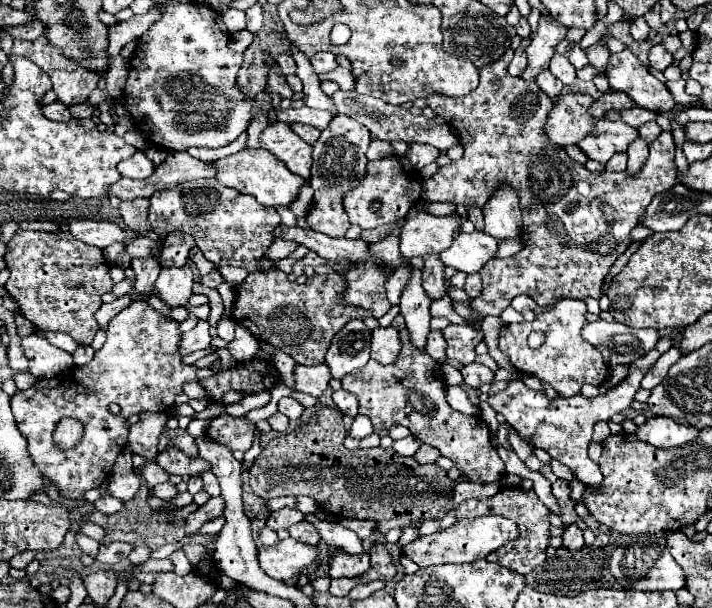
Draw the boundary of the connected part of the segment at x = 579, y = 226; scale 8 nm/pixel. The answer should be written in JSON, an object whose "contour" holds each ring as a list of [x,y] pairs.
{"contour":[[[509,48],[503,58],[493,64],[479,68],[479,86],[475,92],[463,98],[451,98],[441,94],[427,96],[429,108],[443,116],[449,126],[455,126],[461,146],[465,148],[463,158],[453,160],[447,166],[441,166],[431,178],[423,180],[421,200],[435,202],[453,202],[463,206],[483,206],[487,198],[501,186],[509,184],[521,204],[523,228],[521,242],[523,250],[515,256],[491,260],[479,272],[483,278],[481,294],[471,302],[471,308],[481,316],[499,316],[517,294],[531,296],[539,306],[549,306],[559,296],[569,298],[601,298],[603,282],[609,274],[615,260],[629,248],[631,230],[639,226],[639,218],[645,214],[651,200],[677,184],[677,168],[673,164],[675,142],[671,132],[661,132],[657,140],[649,144],[649,158],[643,170],[637,176],[627,176],[625,172],[589,172],[583,164],[571,160],[567,152],[559,146],[553,146],[549,138],[543,134],[543,122],[547,122],[547,114],[551,112],[551,98],[543,94],[543,90],[535,82],[525,82],[521,78],[513,78],[507,74],[507,66],[513,58],[513,50]]]}

